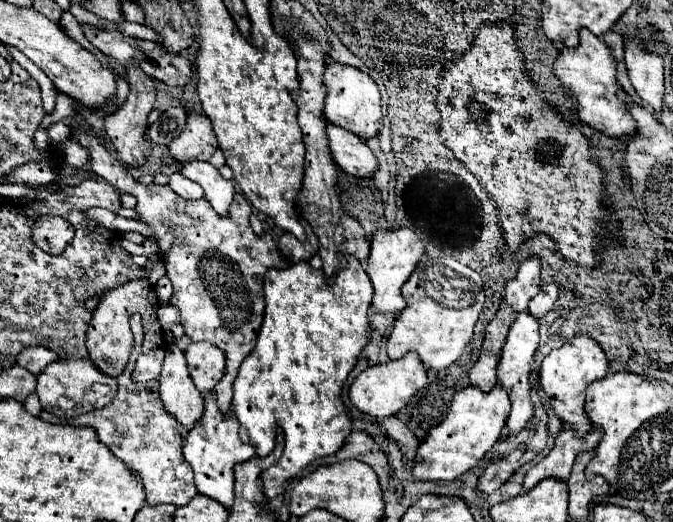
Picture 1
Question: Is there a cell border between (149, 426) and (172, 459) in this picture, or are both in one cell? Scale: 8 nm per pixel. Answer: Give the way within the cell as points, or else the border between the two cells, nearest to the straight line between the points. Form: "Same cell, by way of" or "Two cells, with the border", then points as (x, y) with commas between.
Same cell, by way of (160, 443)

